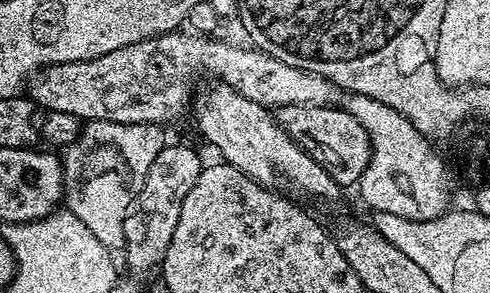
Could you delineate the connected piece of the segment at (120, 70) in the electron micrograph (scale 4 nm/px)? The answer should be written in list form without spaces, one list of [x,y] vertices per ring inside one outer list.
[[[170,32],[159,34],[156,38],[144,38],[135,44],[127,44],[123,48],[115,48],[115,52],[107,52],[91,60],[64,62],[44,67],[32,75],[27,83],[28,97],[37,103],[42,111],[67,112],[71,116],[85,122],[118,122],[119,124],[166,124],[173,122],[186,110],[191,102],[189,89],[193,86],[196,74],[210,74],[213,80],[220,80],[230,86],[247,100],[266,108],[290,106],[291,104],[307,104],[308,106],[331,106],[338,100],[339,91],[333,83],[323,76],[312,74],[306,70],[295,68],[291,64],[283,64],[259,49],[232,46],[229,42],[217,41],[211,36],[202,36],[192,32]]]

